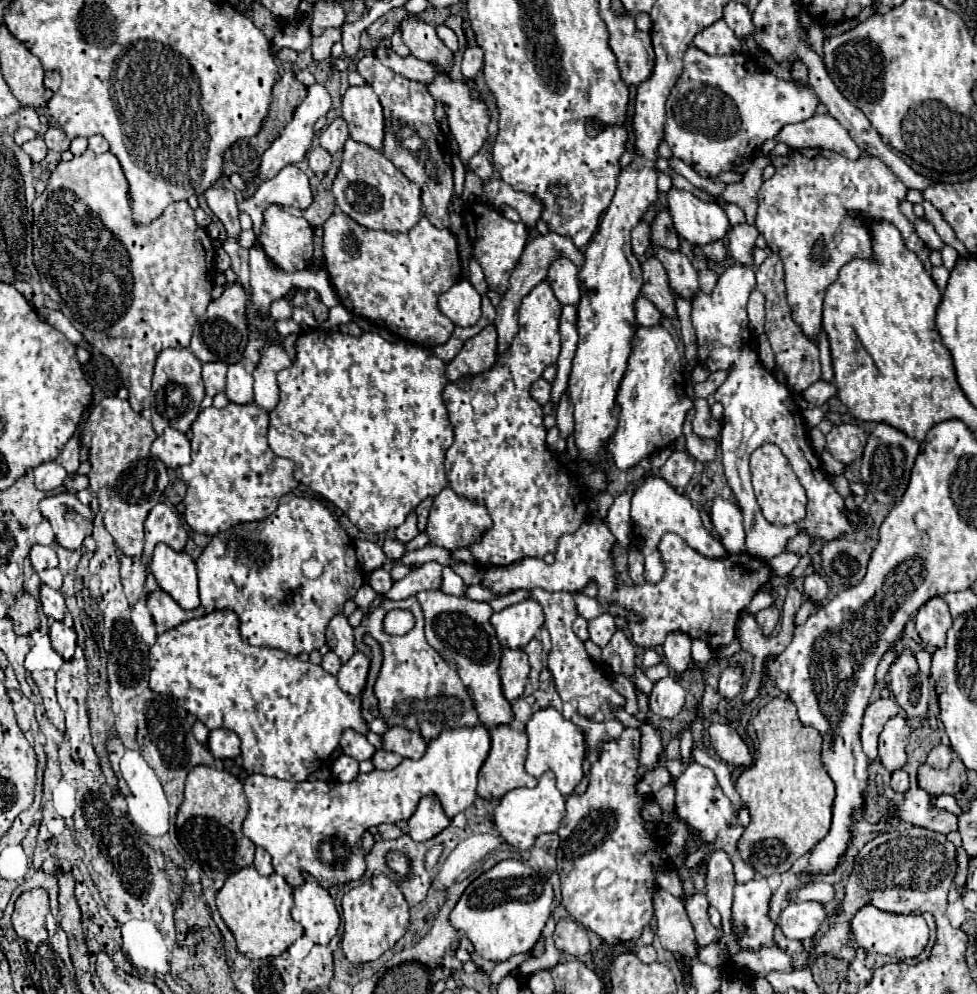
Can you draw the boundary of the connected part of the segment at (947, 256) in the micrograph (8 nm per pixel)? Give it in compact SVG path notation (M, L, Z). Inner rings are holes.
M943 245L943 247L941 247L941 255L943 255L943 267L951 271L951 269L955 267L957 257L959 257L959 255L957 255L957 251L955 251L953 247L949 247L949 245Z

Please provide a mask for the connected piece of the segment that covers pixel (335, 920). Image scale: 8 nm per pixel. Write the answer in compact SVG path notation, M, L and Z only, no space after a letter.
M301 873L303 883L293 889L295 905L291 917L303 925L305 935L317 943L327 945L339 927L339 913L335 901L327 889L323 889L315 877Z

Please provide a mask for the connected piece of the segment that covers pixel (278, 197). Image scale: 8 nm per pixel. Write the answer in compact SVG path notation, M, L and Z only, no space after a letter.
M289 165L283 167L273 179L265 181L253 197L245 199L241 203L241 211L245 211L253 219L255 229L255 244L261 247L259 235L263 223L263 211L269 205L283 205L283 207L295 207L295 209L307 209L313 201L311 185L307 175L297 167Z

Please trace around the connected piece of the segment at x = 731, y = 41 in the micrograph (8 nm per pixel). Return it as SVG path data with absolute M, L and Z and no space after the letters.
M723 19L713 23L705 31L697 33L693 45L705 51L707 55L731 55L741 51L741 41L733 35L733 31L727 27Z

